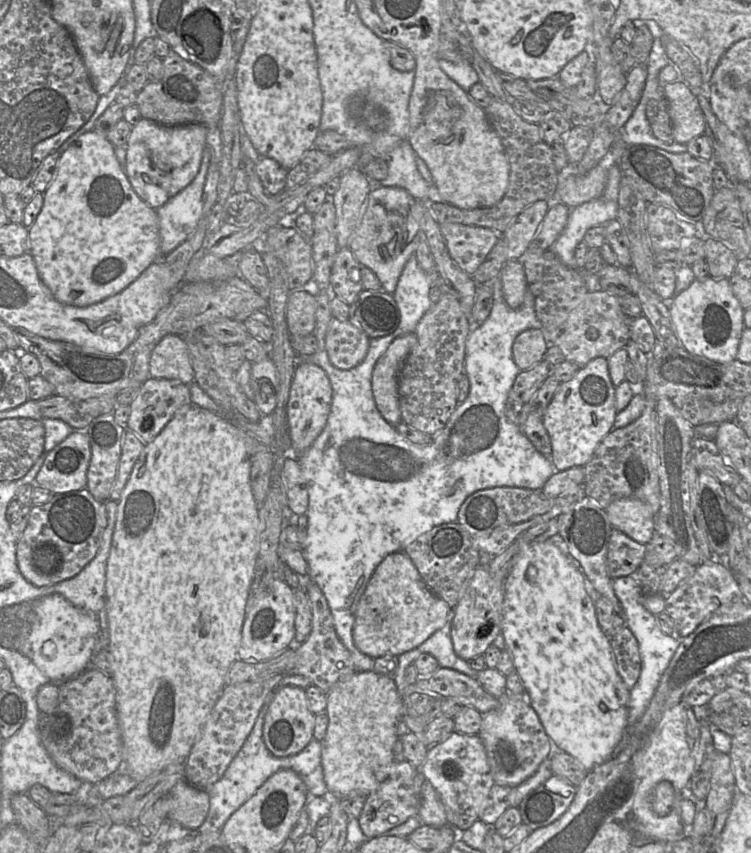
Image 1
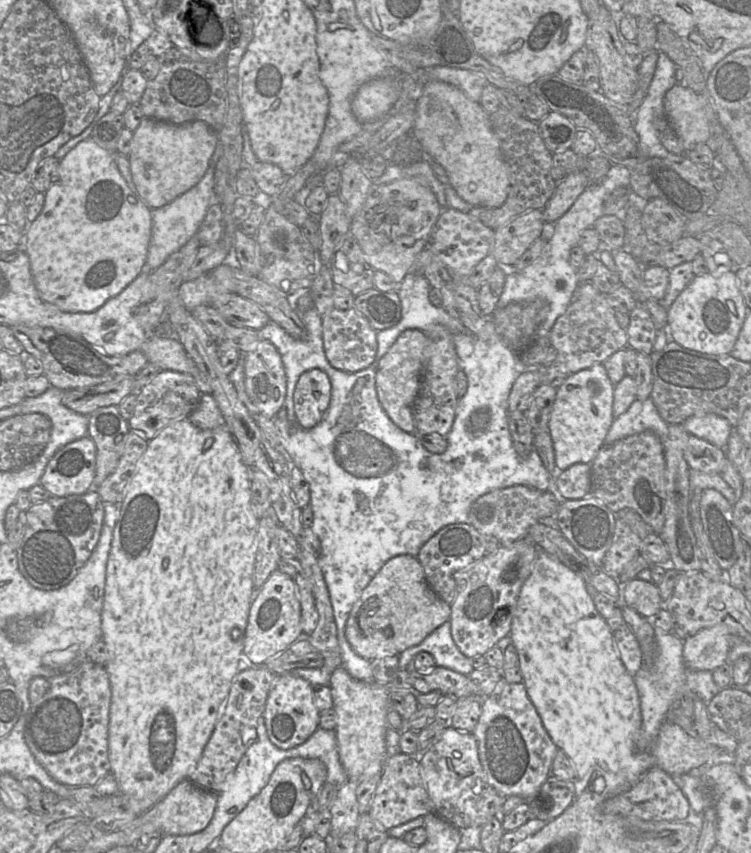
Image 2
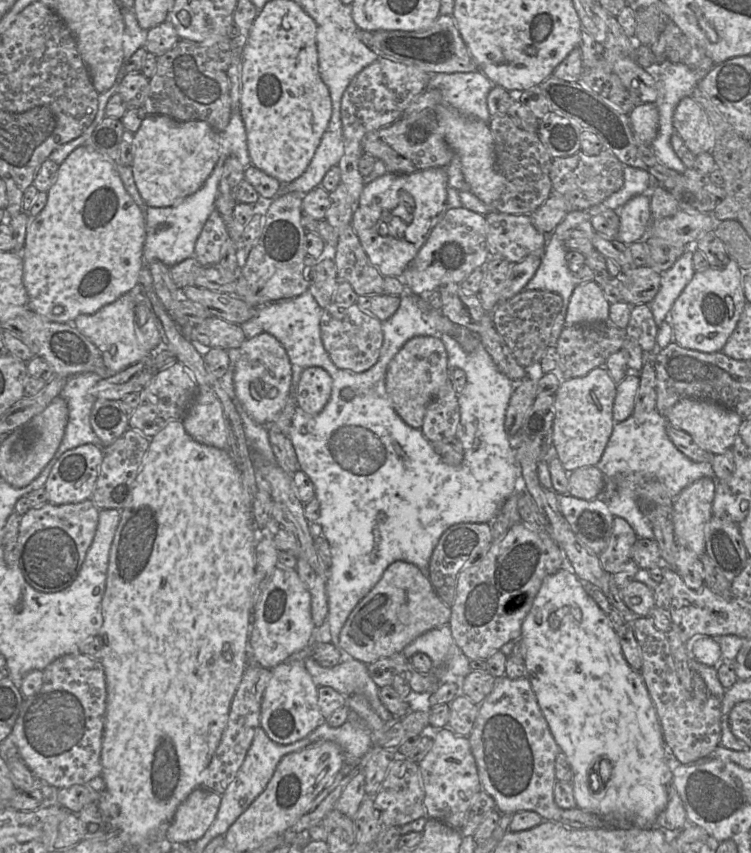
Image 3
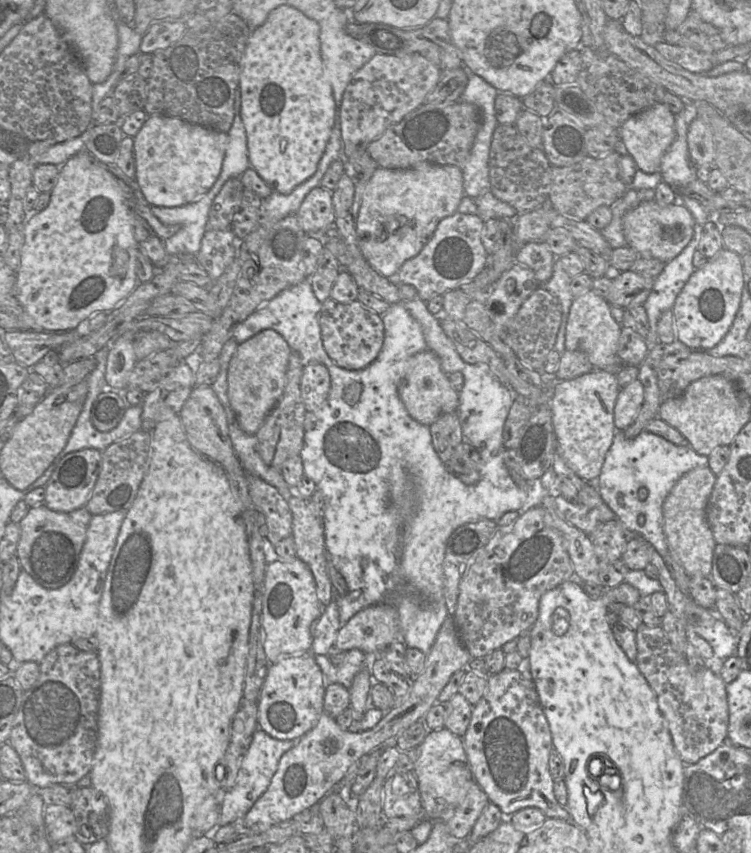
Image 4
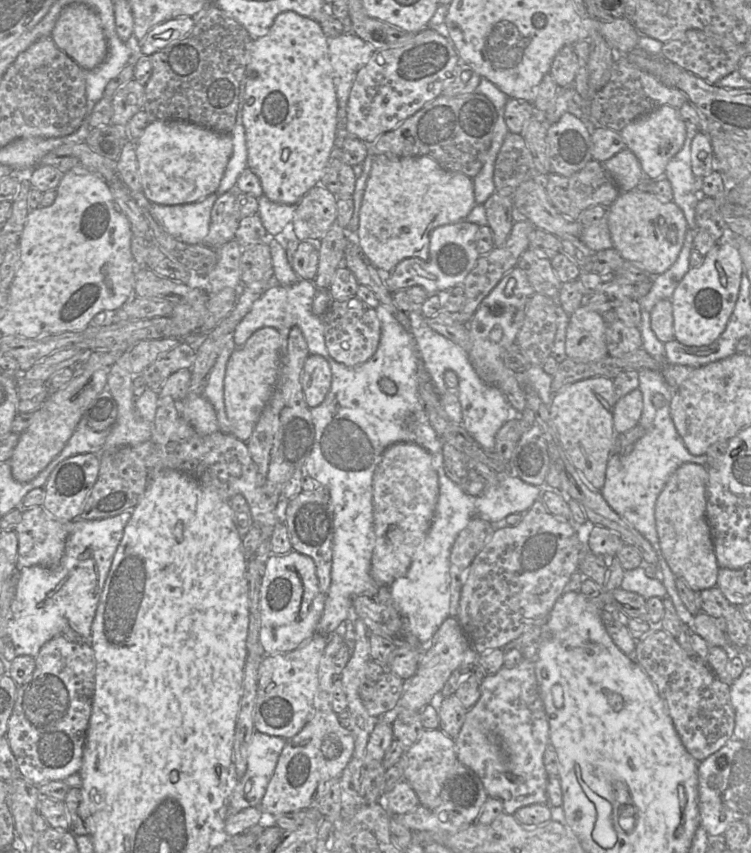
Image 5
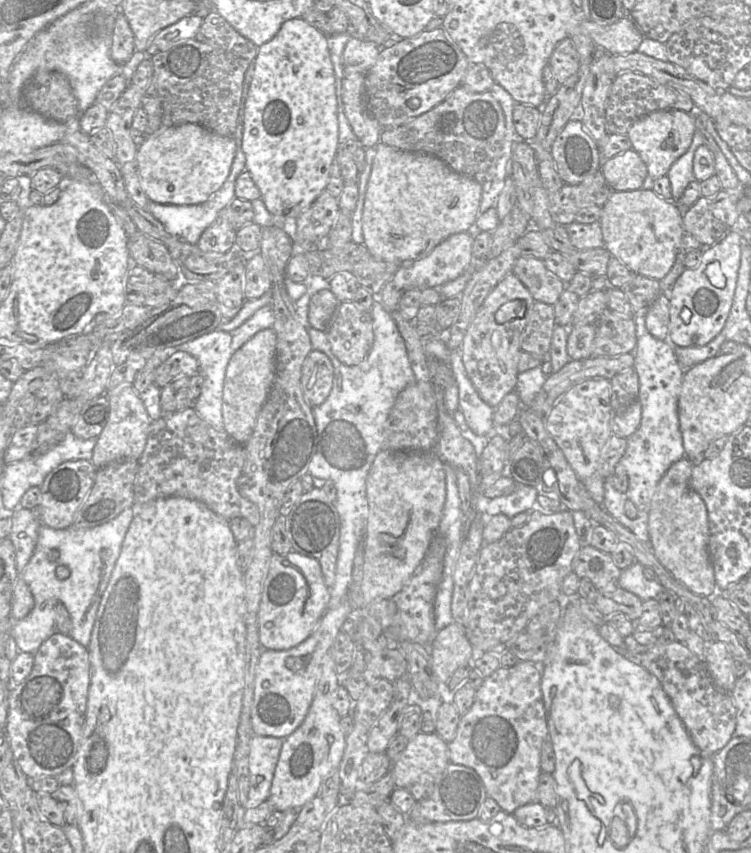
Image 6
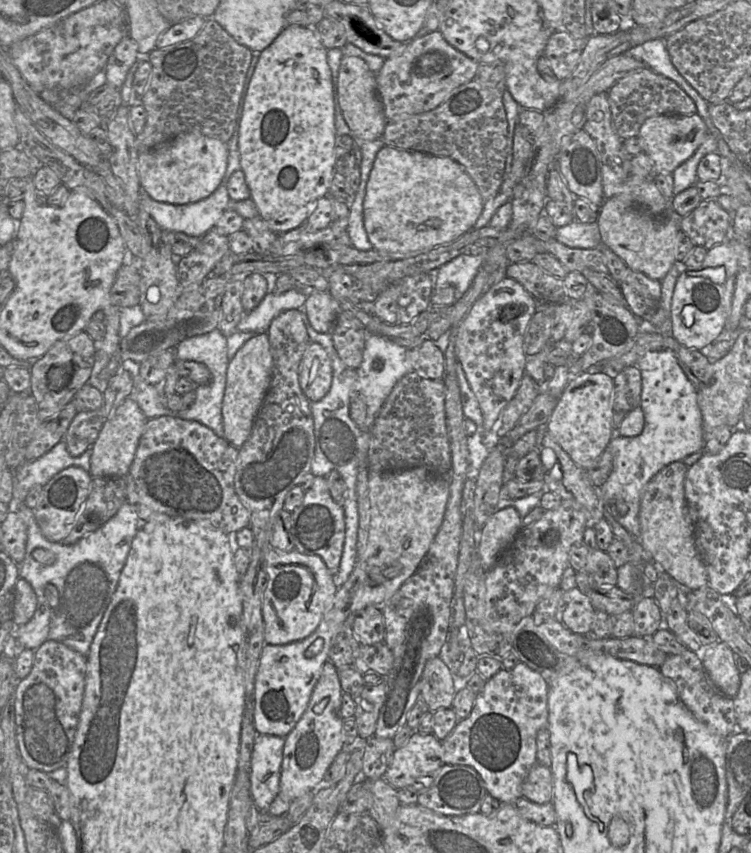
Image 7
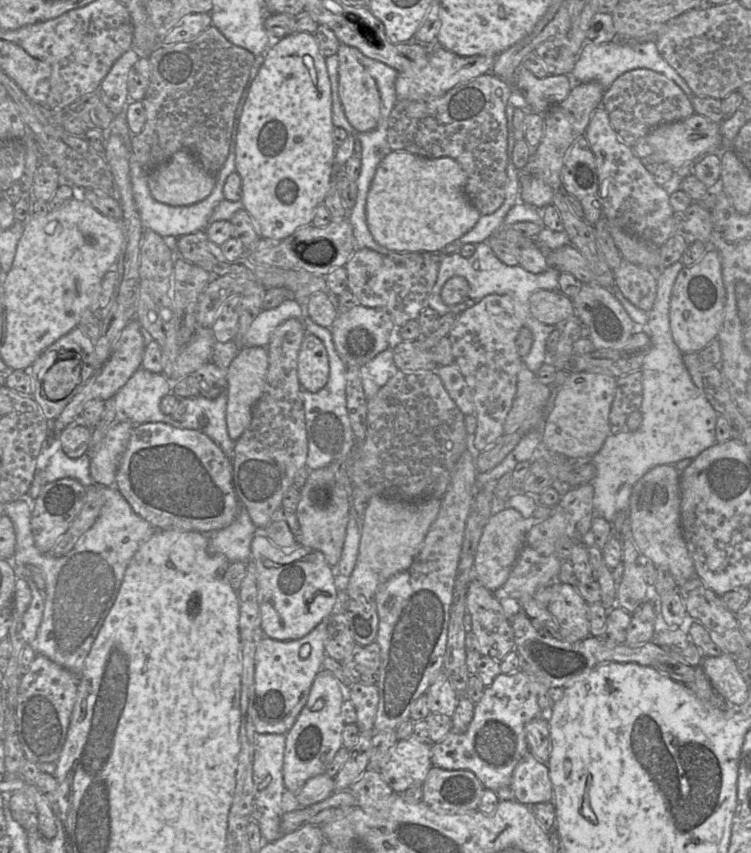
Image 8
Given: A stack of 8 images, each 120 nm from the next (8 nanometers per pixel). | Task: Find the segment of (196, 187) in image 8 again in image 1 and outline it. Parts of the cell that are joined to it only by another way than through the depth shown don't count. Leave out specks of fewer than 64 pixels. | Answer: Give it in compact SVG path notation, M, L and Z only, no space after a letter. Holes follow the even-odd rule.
M142 118L134 125L126 147L125 173L139 198L158 209L187 187L201 167L207 132L201 123L166 126Z

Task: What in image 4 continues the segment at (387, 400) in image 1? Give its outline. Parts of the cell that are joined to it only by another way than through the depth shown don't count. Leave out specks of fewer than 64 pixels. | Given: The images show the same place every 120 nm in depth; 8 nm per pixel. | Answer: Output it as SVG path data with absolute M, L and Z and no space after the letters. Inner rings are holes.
M429 349L411 356L405 362L405 376L398 393L409 415L420 424L430 426L441 415L458 410L459 393L453 389L448 375L441 368L437 355Z

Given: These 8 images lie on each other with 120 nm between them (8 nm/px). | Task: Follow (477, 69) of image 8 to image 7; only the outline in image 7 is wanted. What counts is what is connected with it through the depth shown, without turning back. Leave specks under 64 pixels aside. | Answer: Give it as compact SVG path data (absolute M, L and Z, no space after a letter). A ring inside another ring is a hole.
M439 30L403 43L375 75L376 90L388 121L430 111L449 94L476 77L479 63L452 47Z

